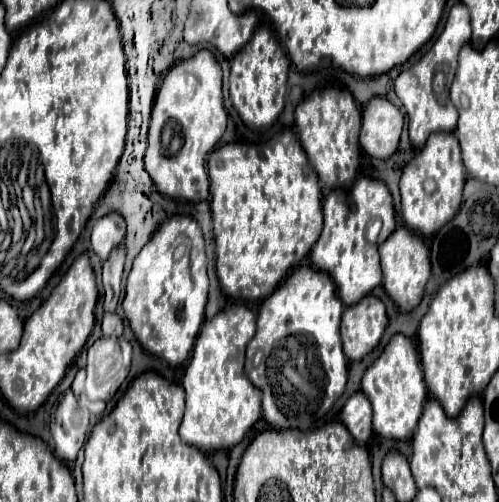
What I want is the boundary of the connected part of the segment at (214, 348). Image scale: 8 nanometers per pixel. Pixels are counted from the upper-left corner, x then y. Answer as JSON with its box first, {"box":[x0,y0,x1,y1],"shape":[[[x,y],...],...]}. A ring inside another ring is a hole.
{"box":[179,305,261,453],"shape":[[[229,305],[211,321],[205,321],[183,375],[187,407],[179,435],[187,445],[203,453],[233,449],[261,417],[259,389],[243,375],[245,349],[253,335],[255,313],[245,305]]]}

